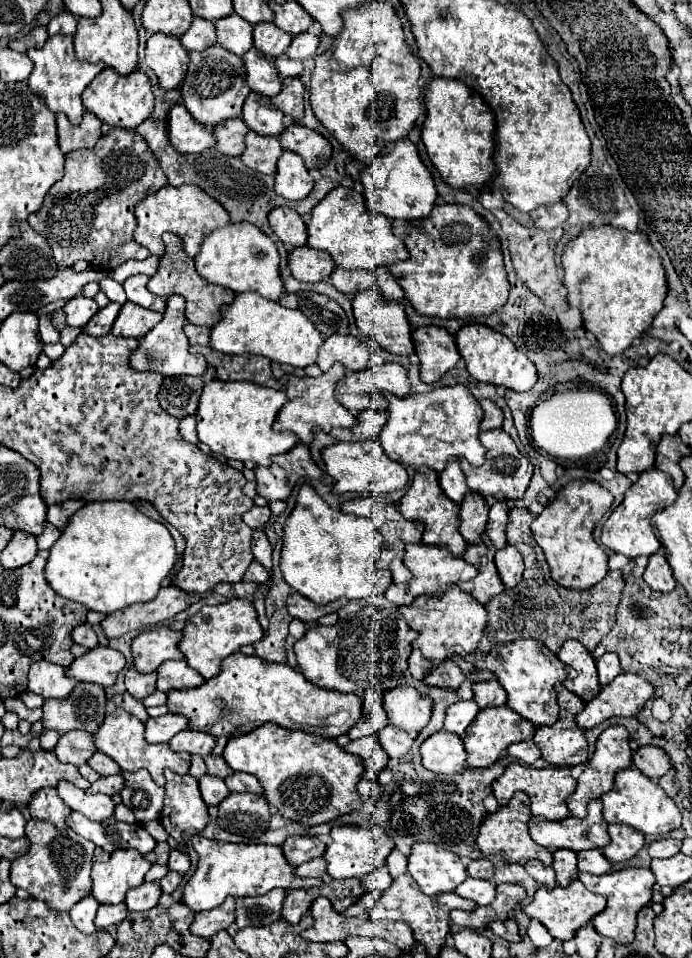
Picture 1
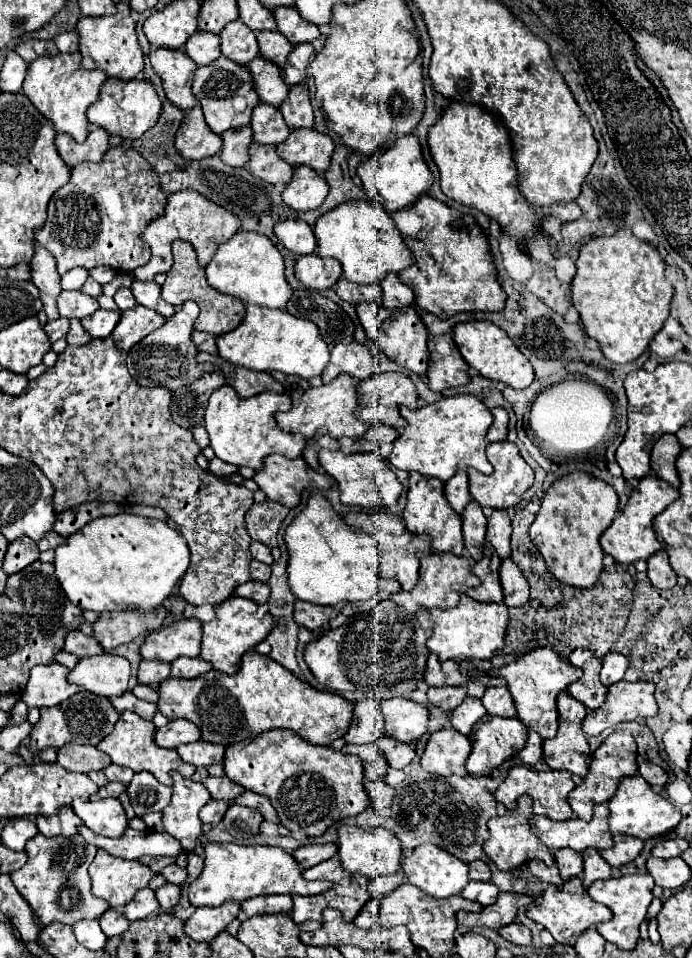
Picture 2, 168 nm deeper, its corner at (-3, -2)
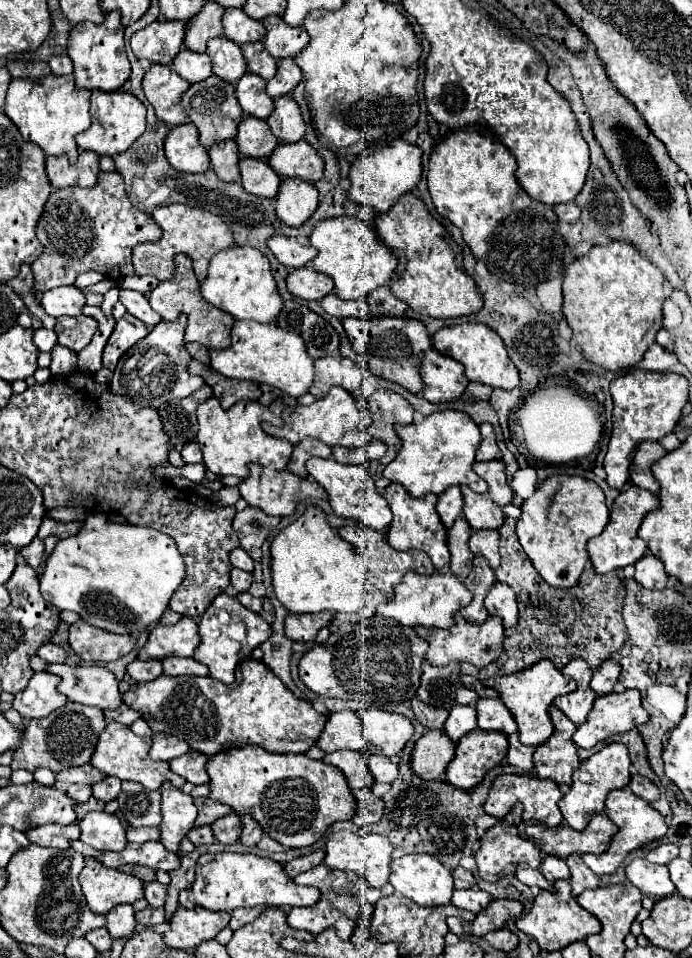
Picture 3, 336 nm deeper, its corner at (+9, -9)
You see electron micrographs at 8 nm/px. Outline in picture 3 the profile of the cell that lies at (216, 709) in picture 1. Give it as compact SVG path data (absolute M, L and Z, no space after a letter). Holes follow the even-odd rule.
M253 658L241 662L233 684L223 684L209 676L161 674L151 682L133 684L123 694L123 702L141 714L153 734L177 736L205 756L249 744L273 754L303 754L315 744L323 752L337 752L343 748L363 750L365 746L357 712L341 710L329 714L329 718L319 714L309 702L297 698L289 688L285 688L263 662Z

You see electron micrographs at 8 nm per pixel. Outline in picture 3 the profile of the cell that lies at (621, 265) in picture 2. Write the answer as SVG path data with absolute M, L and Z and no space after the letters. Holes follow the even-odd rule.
M613 240L605 246L593 246L589 254L577 258L565 268L563 276L563 316L573 330L573 340L579 344L583 356L607 370L619 372L635 366L643 360L647 348L655 342L655 334L661 330L663 318L663 292L665 276L657 266L653 266L633 244L623 240Z

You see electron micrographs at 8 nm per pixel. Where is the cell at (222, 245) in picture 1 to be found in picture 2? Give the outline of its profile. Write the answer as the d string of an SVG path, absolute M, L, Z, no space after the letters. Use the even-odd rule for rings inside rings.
M237 231L231 239L219 245L215 255L211 257L209 265L205 267L207 283L231 297L241 299L243 303L255 303L261 307L281 309L293 295L291 285L285 281L283 275L283 257L279 249L271 243L269 237L255 233L255 231Z

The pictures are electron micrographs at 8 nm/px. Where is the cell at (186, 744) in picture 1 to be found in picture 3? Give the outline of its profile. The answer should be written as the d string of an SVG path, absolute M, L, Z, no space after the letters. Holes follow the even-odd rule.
M191 750L185 756L179 756L175 760L171 760L171 770L179 776L183 776L187 782L191 784L209 784L209 776L205 772L205 762L207 756L199 754L195 750Z

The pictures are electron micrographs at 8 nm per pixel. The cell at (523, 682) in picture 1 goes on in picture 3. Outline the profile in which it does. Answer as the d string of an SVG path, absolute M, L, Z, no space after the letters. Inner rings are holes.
M547 660L537 662L535 666L529 666L529 670L521 670L519 674L487 678L487 680L483 680L483 684L473 686L477 690L477 694L483 698L501 698L505 702L505 706L511 710L511 714L519 726L519 740L529 746L541 746L541 742L547 742L547 738L553 734L553 724L551 724L547 708L551 706L551 702L557 696L569 694L577 688L577 682L573 678L567 678L565 674L561 674L561 670L557 670Z

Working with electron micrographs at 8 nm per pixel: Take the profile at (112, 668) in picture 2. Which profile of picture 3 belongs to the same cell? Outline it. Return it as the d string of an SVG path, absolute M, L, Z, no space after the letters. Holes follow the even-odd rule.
M47 664L51 674L61 676L59 692L67 696L69 702L79 702L85 706L95 706L101 710L117 710L121 704L121 694L117 688L117 678L103 666L65 666Z

